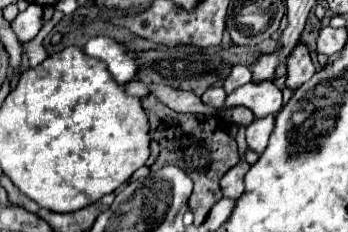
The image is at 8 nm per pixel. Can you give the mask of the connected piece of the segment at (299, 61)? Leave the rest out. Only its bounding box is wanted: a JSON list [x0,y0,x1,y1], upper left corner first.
[286,43,314,91]

